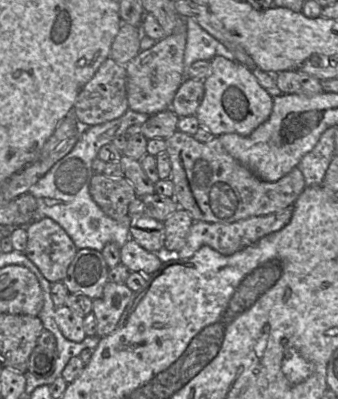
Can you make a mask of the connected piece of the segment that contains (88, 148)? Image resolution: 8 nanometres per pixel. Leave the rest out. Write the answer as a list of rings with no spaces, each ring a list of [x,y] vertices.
[[[128,109],[121,117],[100,125],[82,127],[79,139],[73,149],[34,184],[31,193],[38,204],[38,215],[57,222],[73,240],[78,250],[95,249],[102,252],[104,246],[113,242],[121,249],[132,239],[130,233],[131,216],[120,220],[107,216],[90,194],[90,181],[94,176],[92,162],[98,157],[99,150],[125,133],[133,125],[142,125],[150,116]]]

